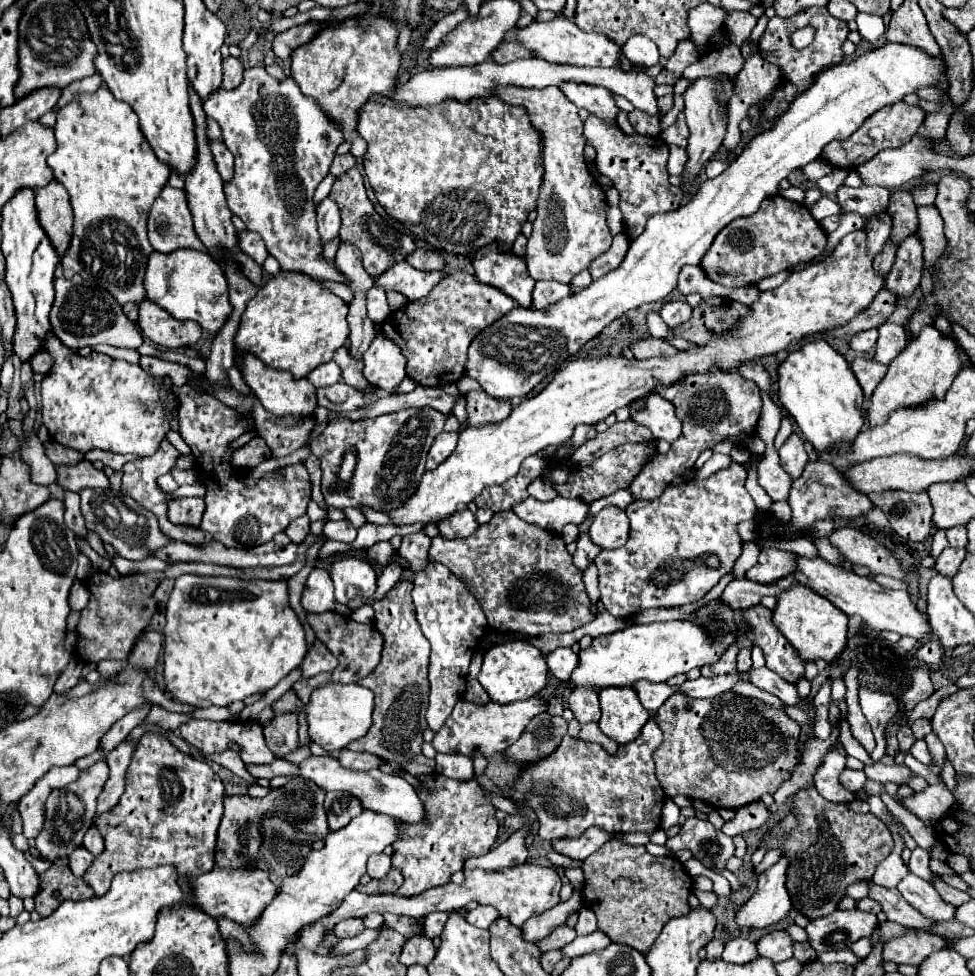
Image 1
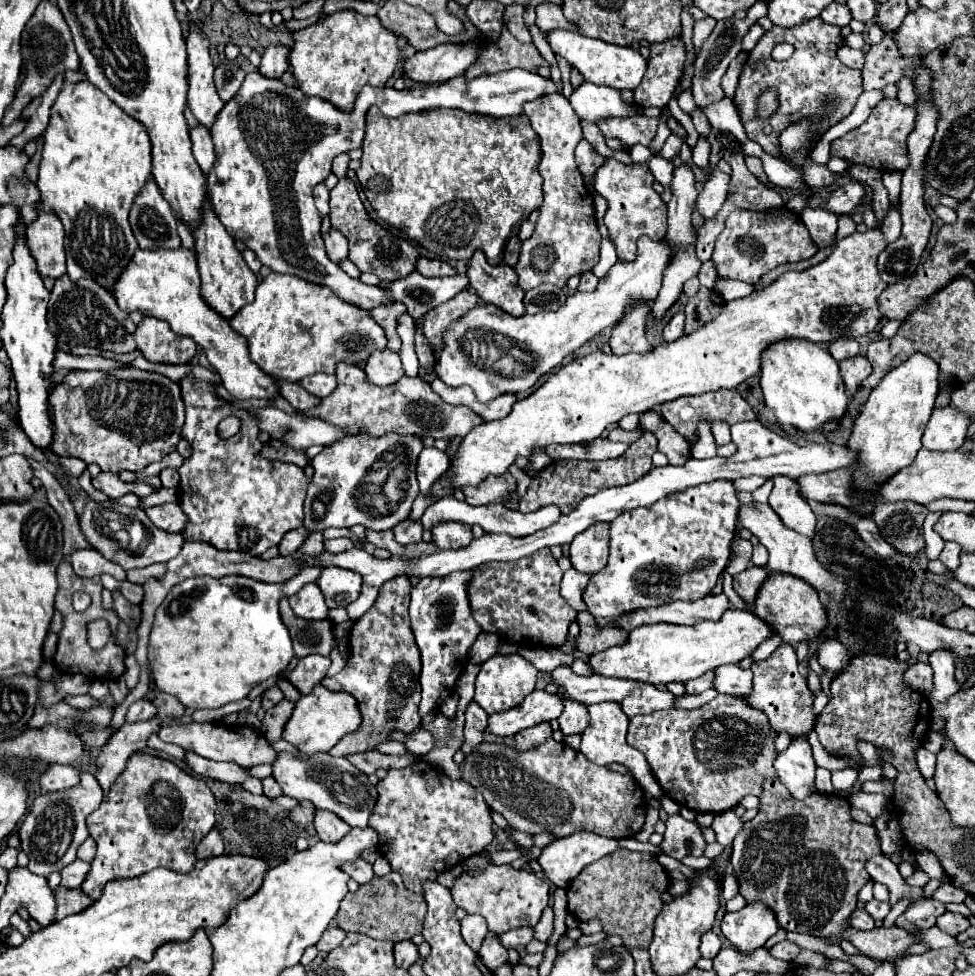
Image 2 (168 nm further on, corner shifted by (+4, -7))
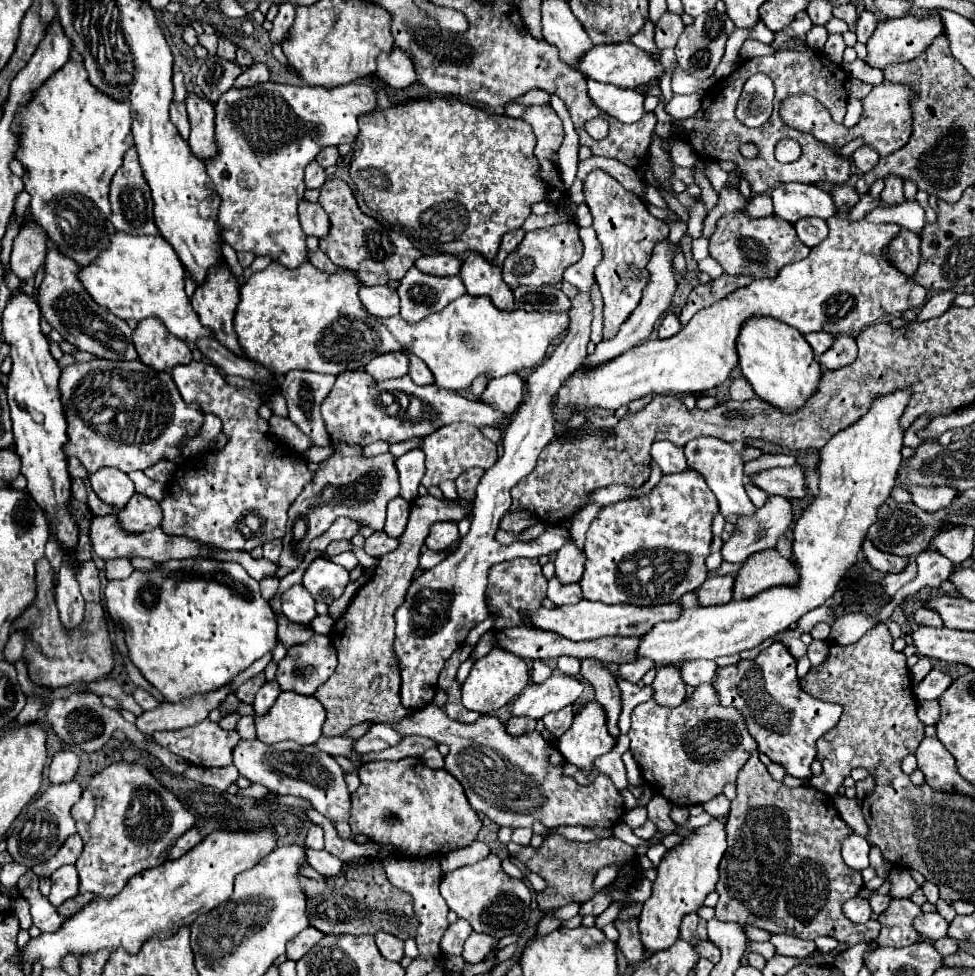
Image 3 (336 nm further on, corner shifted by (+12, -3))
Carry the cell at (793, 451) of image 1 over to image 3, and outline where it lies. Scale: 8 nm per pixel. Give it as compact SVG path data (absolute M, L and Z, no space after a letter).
M769 496L767 504L761 506L755 516L737 516L735 522L735 534L731 534L731 538L723 544L721 548L721 556L725 562L737 564L747 560L751 554L759 552L759 550L767 550L767 548L775 548L775 542L781 534L785 534L789 530L793 522L793 512L791 512L791 504L787 498L783 496Z

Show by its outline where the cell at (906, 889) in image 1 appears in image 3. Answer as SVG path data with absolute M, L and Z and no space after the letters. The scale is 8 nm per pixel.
M851 832L849 836L845 836L841 840L841 856L843 860L855 868L855 870L863 870L869 866L869 858L867 858L867 852L869 852L869 846L867 846L867 840L861 838L859 834Z

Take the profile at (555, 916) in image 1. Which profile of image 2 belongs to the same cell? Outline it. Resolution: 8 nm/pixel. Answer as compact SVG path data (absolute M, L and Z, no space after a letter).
M513 928L511 932L505 932L499 938L505 948L523 948L533 940L533 928Z

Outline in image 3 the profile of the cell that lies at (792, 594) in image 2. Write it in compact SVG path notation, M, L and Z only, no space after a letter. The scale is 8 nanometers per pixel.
M763 550L751 554L735 574L733 600L745 600L773 586L797 584L797 568L777 550Z

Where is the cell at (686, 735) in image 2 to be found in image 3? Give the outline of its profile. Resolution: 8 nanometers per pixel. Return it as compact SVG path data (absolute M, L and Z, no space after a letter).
M699 684L693 696L685 698L677 708L665 708L653 700L639 704L631 712L631 752L637 760L643 780L659 794L667 796L673 806L695 806L721 794L727 782L735 782L737 772L743 768L753 750L757 750L753 736L747 732L743 716L735 708L719 706L719 698L711 684Z

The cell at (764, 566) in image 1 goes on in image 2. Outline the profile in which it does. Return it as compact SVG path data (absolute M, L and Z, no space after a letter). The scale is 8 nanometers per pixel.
M751 566L733 578L733 588L749 606L753 606L755 594L759 594L759 588L763 586L763 580L767 580L767 576L769 570L765 566Z

